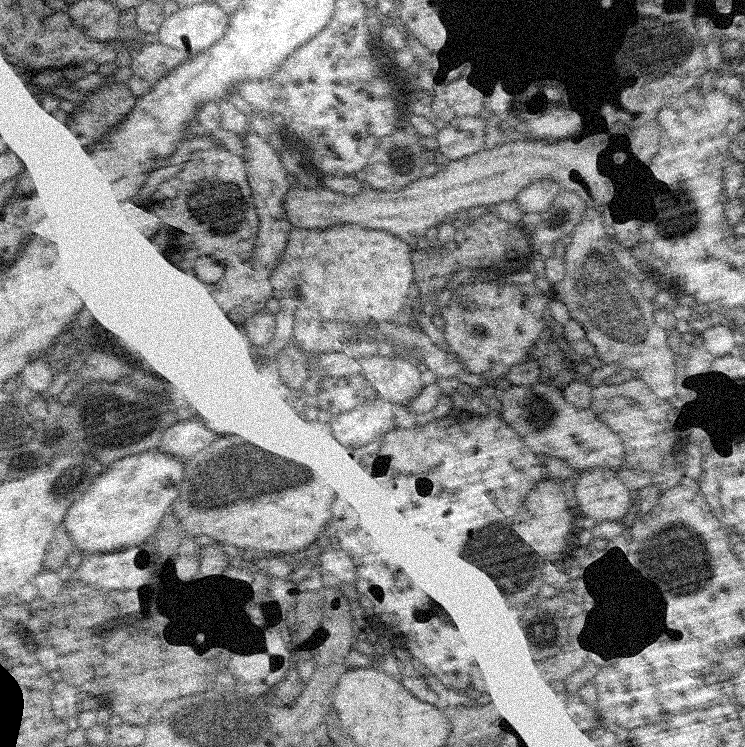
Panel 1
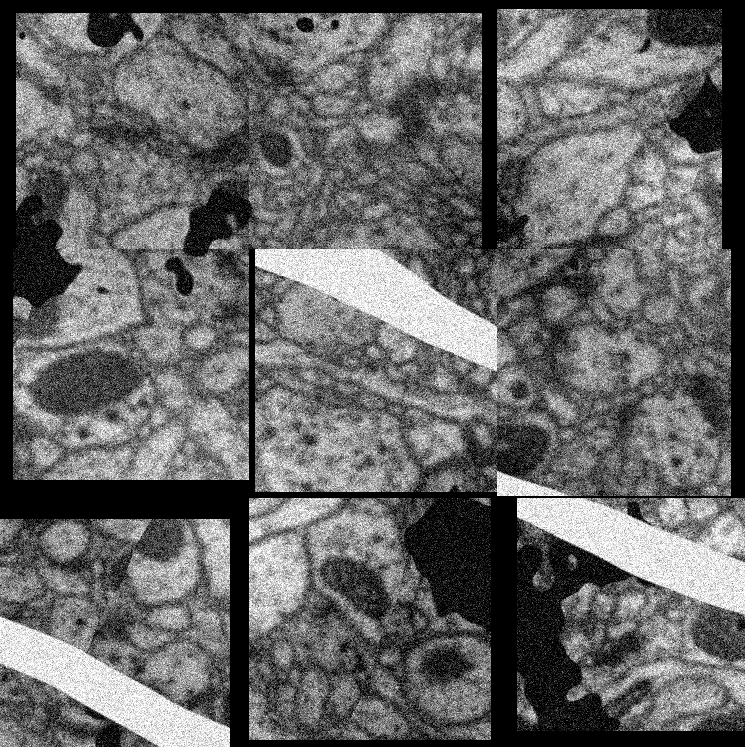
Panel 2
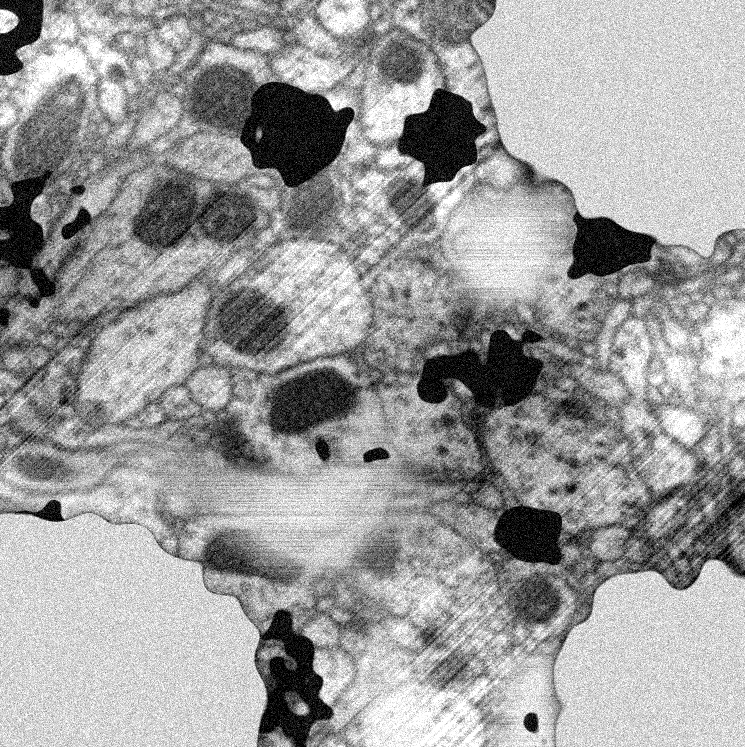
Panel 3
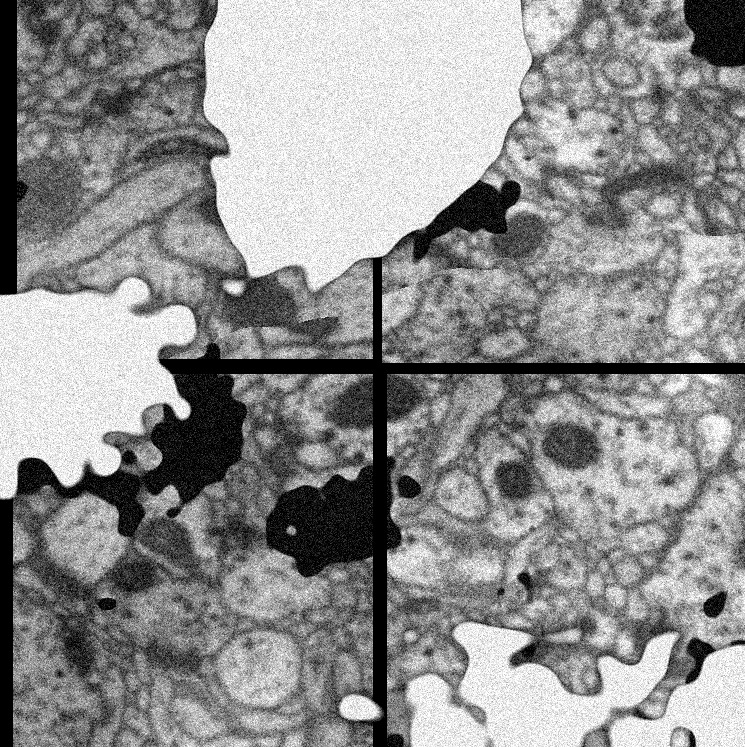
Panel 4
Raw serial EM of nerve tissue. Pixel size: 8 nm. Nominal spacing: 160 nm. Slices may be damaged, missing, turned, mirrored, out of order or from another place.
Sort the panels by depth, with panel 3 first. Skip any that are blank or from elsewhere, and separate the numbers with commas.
3, 2, 4, 1

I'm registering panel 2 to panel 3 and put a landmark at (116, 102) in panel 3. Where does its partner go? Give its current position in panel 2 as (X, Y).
(614, 626)

